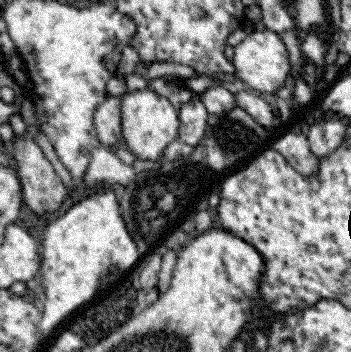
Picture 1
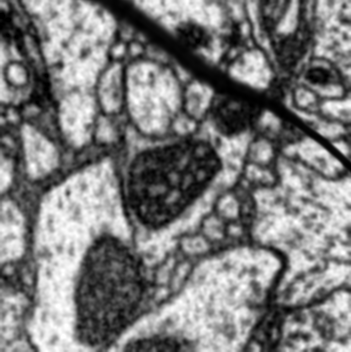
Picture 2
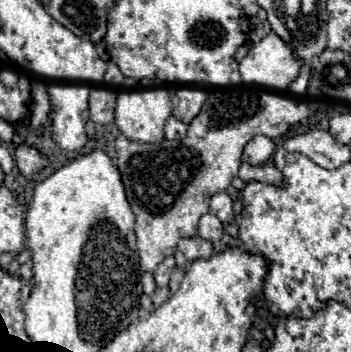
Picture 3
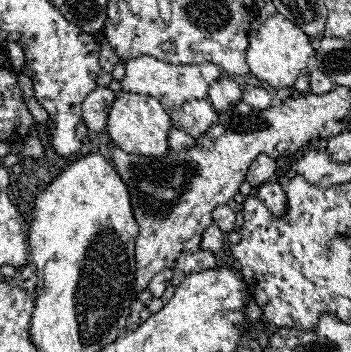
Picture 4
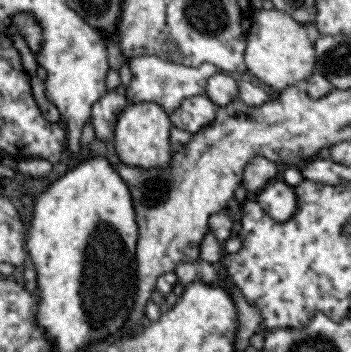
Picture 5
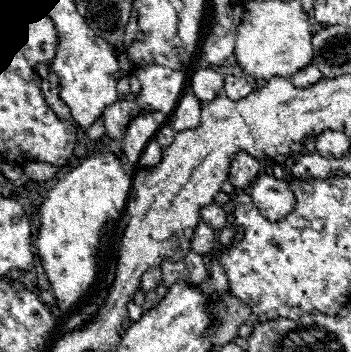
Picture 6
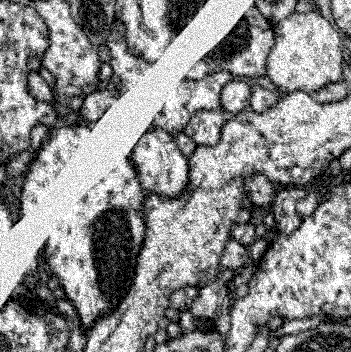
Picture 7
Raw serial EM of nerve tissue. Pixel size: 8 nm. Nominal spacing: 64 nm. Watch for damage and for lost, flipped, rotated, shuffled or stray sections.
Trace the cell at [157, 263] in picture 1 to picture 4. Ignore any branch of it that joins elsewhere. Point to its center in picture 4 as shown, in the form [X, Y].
[161, 281]

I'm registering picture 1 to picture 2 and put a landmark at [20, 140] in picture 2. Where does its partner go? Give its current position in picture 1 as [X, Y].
[17, 166]

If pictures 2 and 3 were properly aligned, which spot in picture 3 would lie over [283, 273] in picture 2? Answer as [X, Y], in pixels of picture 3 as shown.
[276, 274]

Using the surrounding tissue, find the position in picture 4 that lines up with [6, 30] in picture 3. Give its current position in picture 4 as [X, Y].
[5, 18]

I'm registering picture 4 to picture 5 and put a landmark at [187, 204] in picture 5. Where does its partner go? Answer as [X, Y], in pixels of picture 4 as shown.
[194, 198]

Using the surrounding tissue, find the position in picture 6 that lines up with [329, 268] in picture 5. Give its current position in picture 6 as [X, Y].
[325, 265]

